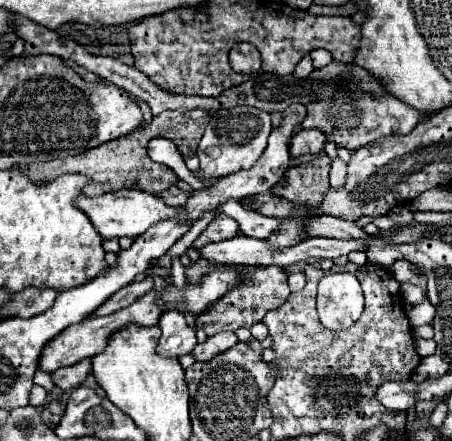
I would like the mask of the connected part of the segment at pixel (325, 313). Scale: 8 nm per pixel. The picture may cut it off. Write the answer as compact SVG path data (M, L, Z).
M349 272L327 274L319 282L317 312L325 328L347 330L363 312L363 292L359 280Z

